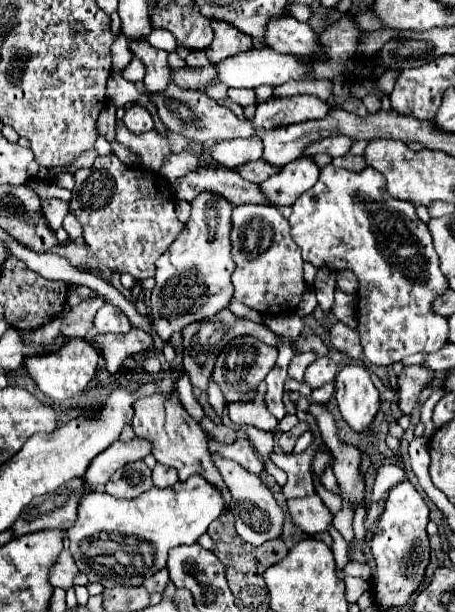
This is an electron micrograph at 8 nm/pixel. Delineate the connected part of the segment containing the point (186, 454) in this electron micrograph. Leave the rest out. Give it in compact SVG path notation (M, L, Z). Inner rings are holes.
M178 391L166 395L166 393L154 393L150 397L142 397L134 403L134 419L132 419L134 433L138 437L146 437L152 441L154 451L152 455L156 457L158 463L168 465L178 469L180 481L186 481L190 475L202 475L206 481L218 485L222 493L226 493L226 503L230 503L230 493L218 473L218 469L210 461L210 451L208 451L208 437L202 431L202 427L196 423L194 417L188 415L184 409Z

